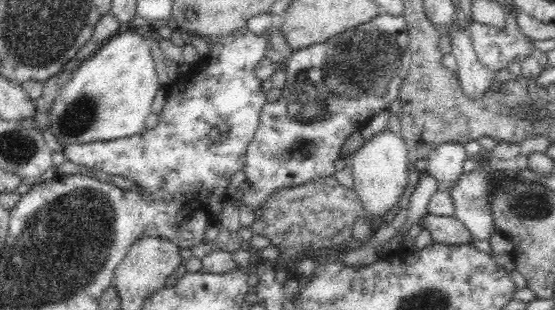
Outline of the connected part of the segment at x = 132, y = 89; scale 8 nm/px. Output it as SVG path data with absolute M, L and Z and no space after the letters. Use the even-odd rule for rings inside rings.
M147 29L118 32L99 45L92 59L81 61L77 70L67 76L67 85L61 87L60 94L52 103L47 126L62 146L112 141L136 135L145 129L146 117L151 113L152 101L161 85L150 56L151 41Z

